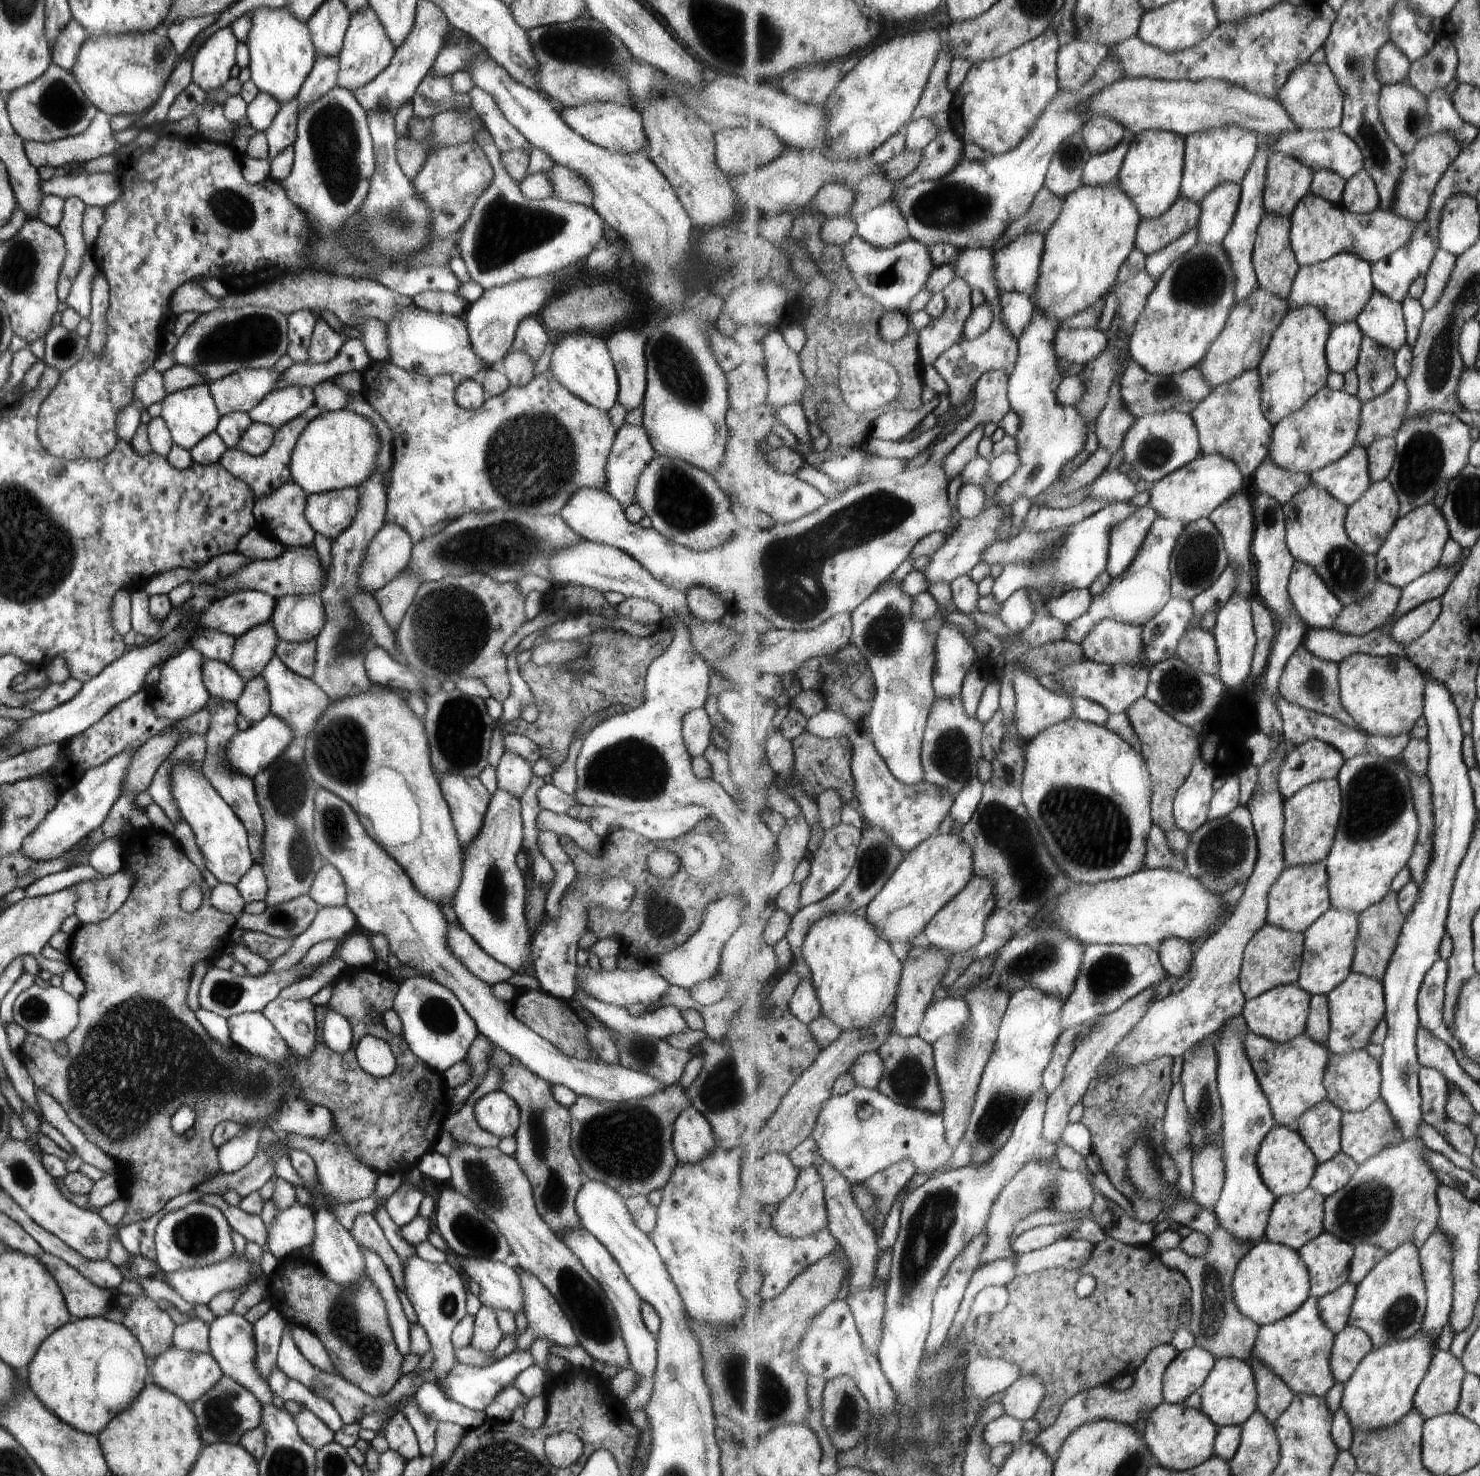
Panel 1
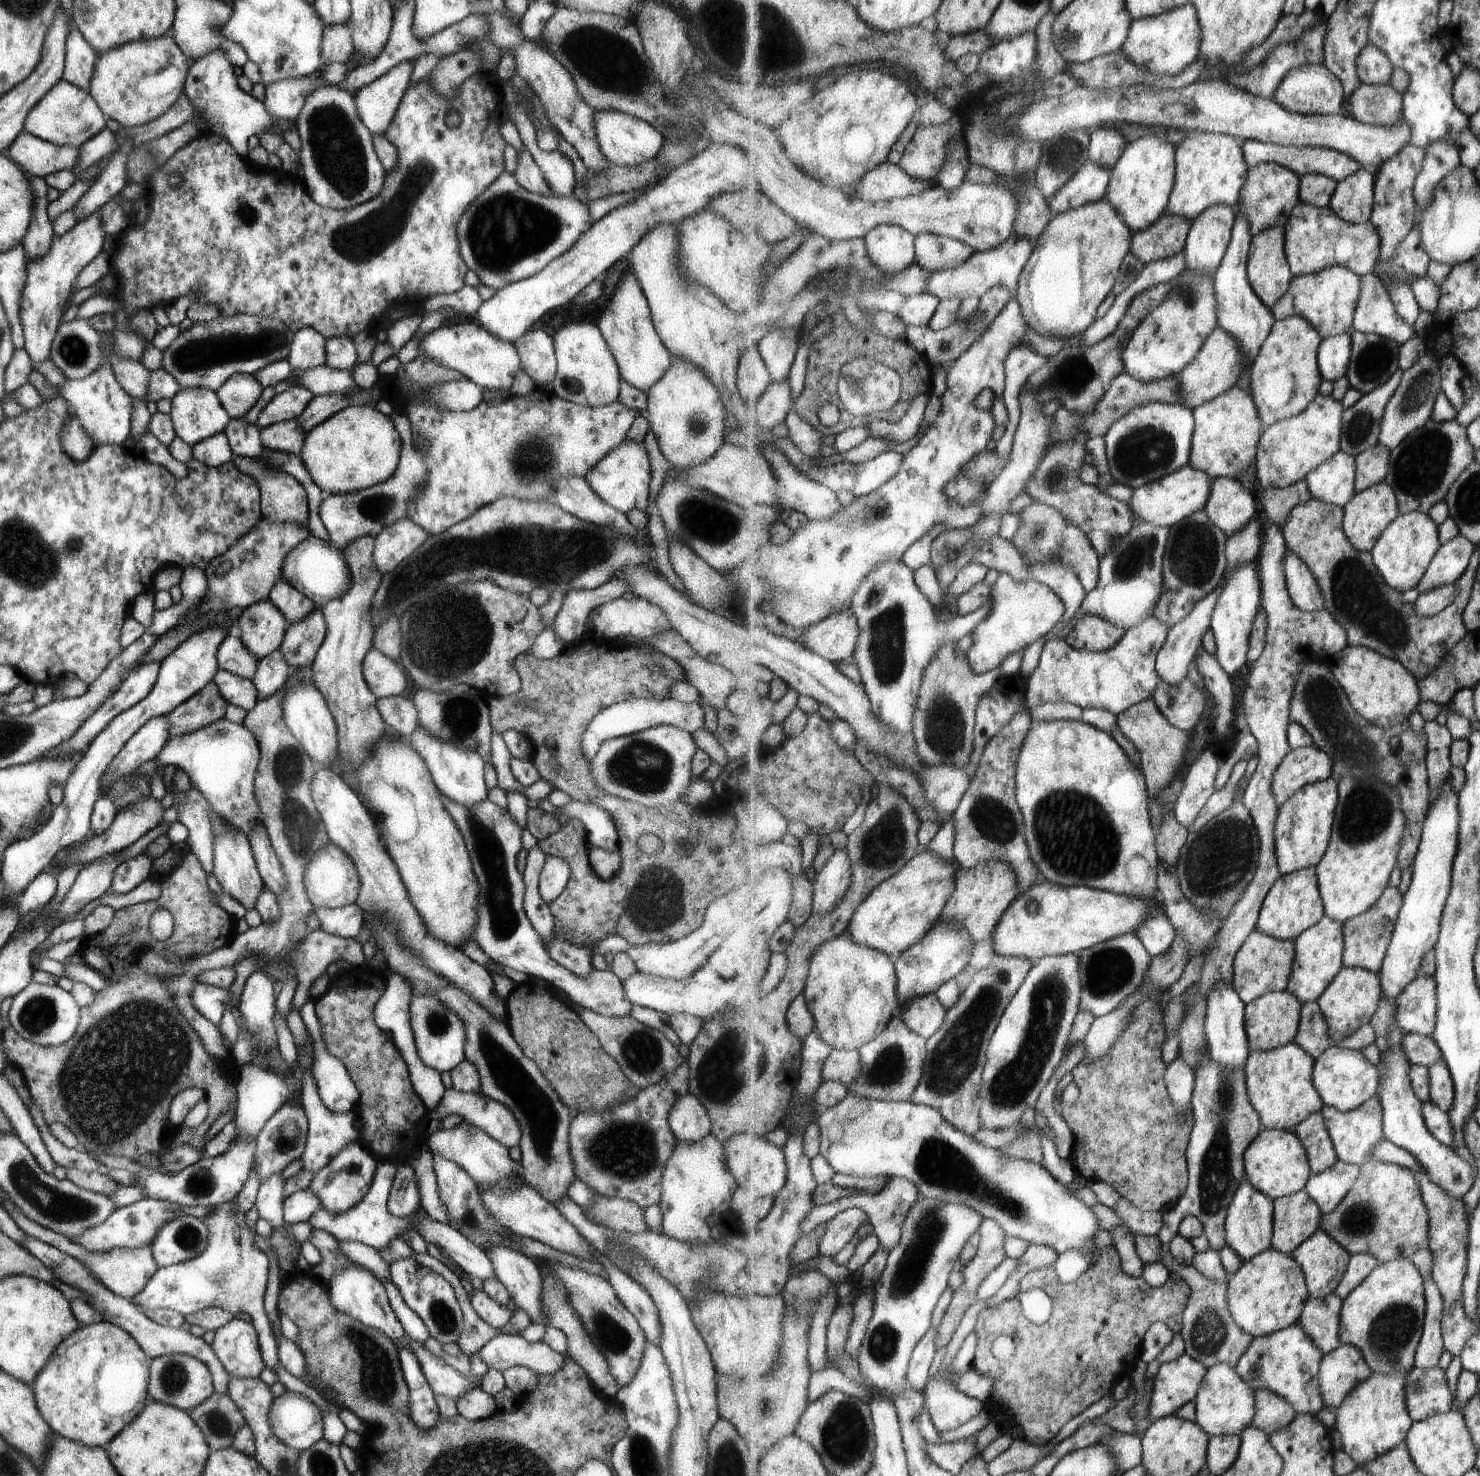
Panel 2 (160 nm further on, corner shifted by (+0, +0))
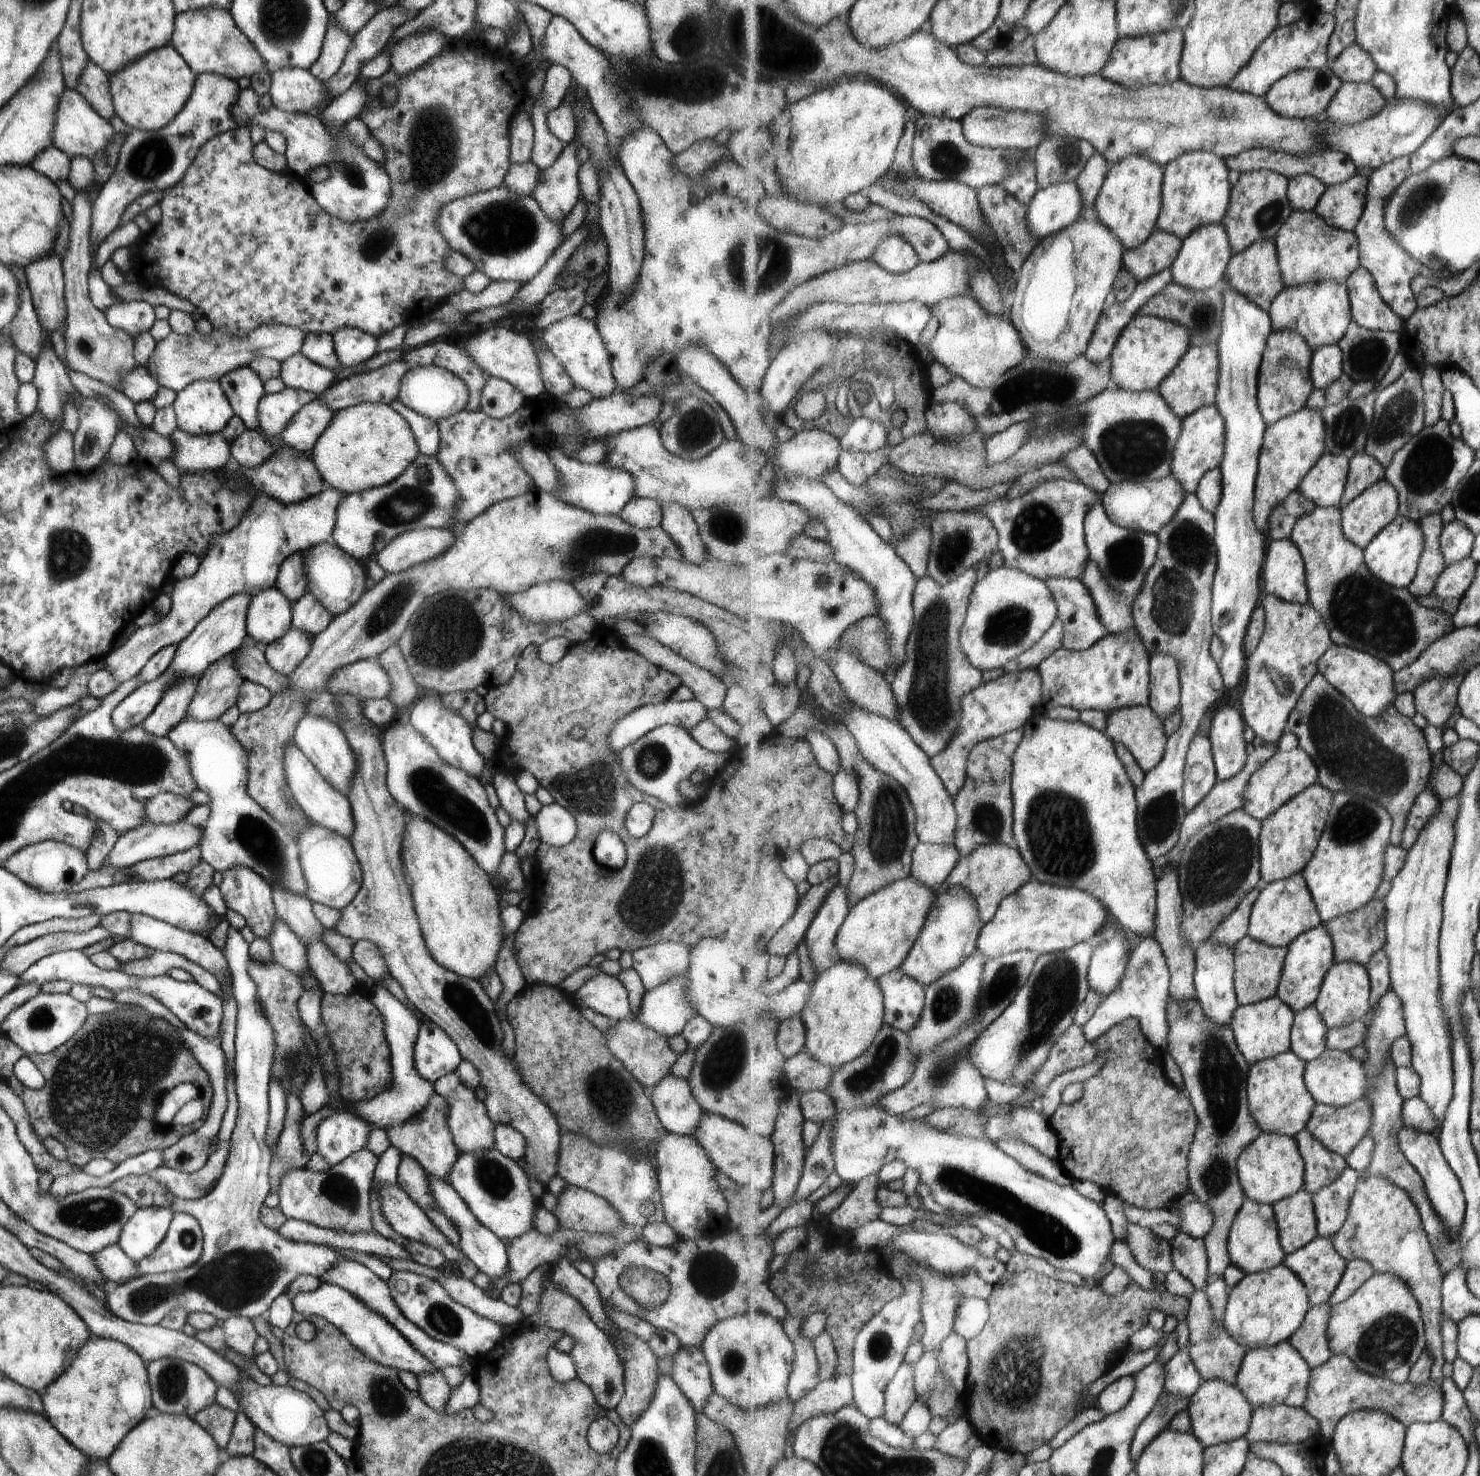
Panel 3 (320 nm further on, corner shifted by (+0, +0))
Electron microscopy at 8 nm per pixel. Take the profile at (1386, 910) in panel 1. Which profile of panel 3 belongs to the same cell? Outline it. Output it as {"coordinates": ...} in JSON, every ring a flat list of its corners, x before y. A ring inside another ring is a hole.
{"coordinates":[[1372,900,1362,909,1344,914,1330,920,1326,924,1334,942,1334,962,1358,962,1368,966,1371,957,1375,957,1378,950,1383,949,1386,937,1386,905,1384,900]]}

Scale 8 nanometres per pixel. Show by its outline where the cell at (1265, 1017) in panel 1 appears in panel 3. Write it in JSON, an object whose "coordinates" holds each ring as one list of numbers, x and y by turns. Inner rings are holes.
{"coordinates":[[1273,997,1252,1005,1239,1005,1230,1026,1236,1034,1240,1051,1250,1065,1255,1065,1265,1059,1278,1057,1288,1053,1292,1047,1292,1028,1296,1012,1283,1002,1283,999]]}

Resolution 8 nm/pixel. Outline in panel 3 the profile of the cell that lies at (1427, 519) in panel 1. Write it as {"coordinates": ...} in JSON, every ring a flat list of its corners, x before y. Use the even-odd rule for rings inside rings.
{"coordinates":[[1399,515,1371,541,1367,548,1364,548,1365,562,1379,580,1393,588,1404,590,1412,584,1416,577,1425,543,1419,523]]}

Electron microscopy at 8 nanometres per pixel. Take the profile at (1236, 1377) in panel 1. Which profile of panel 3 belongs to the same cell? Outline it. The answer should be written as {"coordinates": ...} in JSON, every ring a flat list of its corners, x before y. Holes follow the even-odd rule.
{"coordinates":[[1213,1379,1203,1383,1190,1398,1188,1411,1192,1418,1191,1434,1206,1449,1245,1438,1252,1426,1254,1408,1235,1385,1230,1385,1221,1379]]}

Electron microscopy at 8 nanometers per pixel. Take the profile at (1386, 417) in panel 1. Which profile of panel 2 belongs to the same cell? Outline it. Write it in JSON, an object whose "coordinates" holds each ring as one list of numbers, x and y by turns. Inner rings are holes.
{"coordinates":[[1399,369,1372,393,1363,395,1353,407,1346,407,1340,450,1357,456,1380,444,1380,432,1385,409,1401,384,1404,370]]}

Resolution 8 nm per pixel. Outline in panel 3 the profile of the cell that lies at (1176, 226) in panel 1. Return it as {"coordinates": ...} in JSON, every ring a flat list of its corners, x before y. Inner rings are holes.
{"coordinates":[[1157,228,1147,242,1124,254,1123,269,1139,283,1170,269,1177,260,1183,241]]}

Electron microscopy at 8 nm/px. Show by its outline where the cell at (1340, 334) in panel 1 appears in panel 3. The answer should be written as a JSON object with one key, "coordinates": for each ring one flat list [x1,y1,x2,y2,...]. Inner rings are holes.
{"coordinates":[[1329,345,1314,351,1312,381,1315,389,1327,390,1343,376,1343,351,1339,345]]}

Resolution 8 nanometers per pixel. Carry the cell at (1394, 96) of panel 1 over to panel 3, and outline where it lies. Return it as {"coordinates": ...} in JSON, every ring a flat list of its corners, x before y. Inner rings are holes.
{"coordinates":[[1343,83,1325,112,1335,123,1354,125,1379,114,1388,100,1371,83]]}

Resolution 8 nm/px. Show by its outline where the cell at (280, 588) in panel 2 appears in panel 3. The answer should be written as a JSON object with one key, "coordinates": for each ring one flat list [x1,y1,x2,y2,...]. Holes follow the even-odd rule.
{"coordinates":[[301,551,292,552,280,564,274,585,281,594,293,602,306,591,307,577,304,573,304,554]]}

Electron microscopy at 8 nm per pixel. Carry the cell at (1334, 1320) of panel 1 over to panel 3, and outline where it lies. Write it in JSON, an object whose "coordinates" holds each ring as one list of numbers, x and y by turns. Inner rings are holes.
{"coordinates":[[1331,1304,1312,1306,1304,1324,1289,1340,1312,1369,1323,1366,1334,1355,1328,1341,1331,1307]]}

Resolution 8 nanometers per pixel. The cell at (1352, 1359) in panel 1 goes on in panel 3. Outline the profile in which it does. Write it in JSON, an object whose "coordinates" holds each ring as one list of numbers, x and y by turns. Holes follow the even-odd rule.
{"coordinates":[[1334,1354,1329,1362,1312,1370,1304,1409,1319,1421,1322,1435,1331,1440,1337,1425,1357,1411,1374,1409,1383,1411,1406,1427,1413,1423,1432,1423,1442,1419,1444,1413,1444,1392,1436,1381,1429,1380,1422,1387,1409,1381,1394,1383,1386,1378,1376,1377,1362,1371,1353,1359,1345,1355]]}

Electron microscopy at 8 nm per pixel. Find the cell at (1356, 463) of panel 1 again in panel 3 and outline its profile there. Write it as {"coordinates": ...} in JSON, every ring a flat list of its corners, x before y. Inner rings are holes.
{"coordinates":[[1326,452,1297,490,1318,507,1338,507,1348,485,1349,471,1350,458]]}

